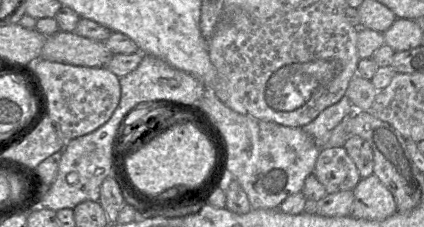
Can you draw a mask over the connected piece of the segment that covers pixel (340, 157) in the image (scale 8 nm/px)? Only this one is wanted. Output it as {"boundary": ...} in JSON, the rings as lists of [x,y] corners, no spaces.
{"boundary":[[[344,147],[322,148],[313,174],[328,194],[353,190],[361,180],[354,161]]]}

